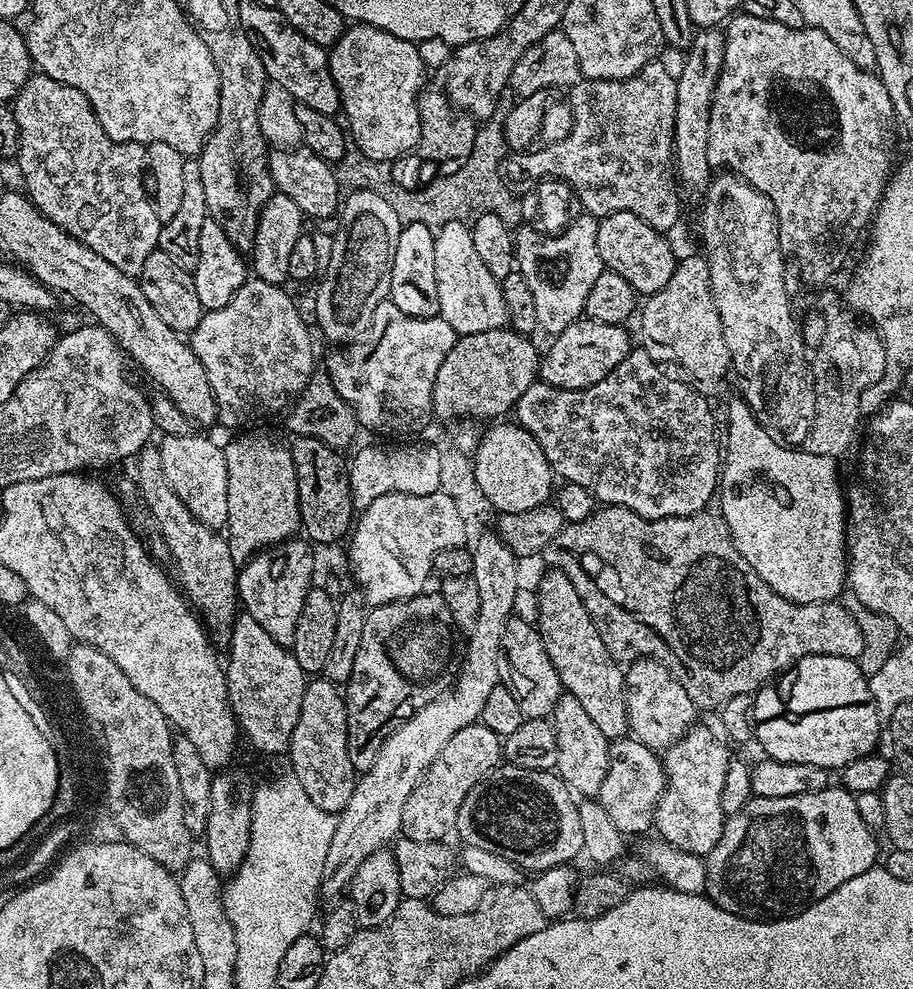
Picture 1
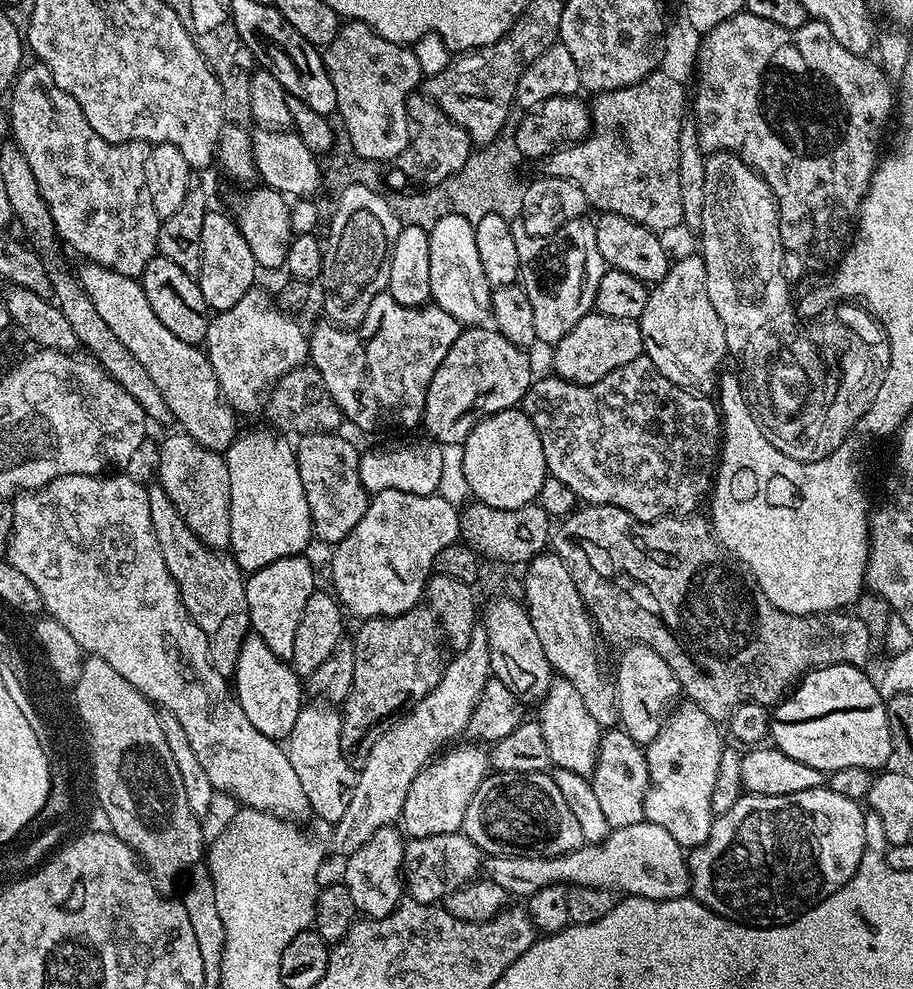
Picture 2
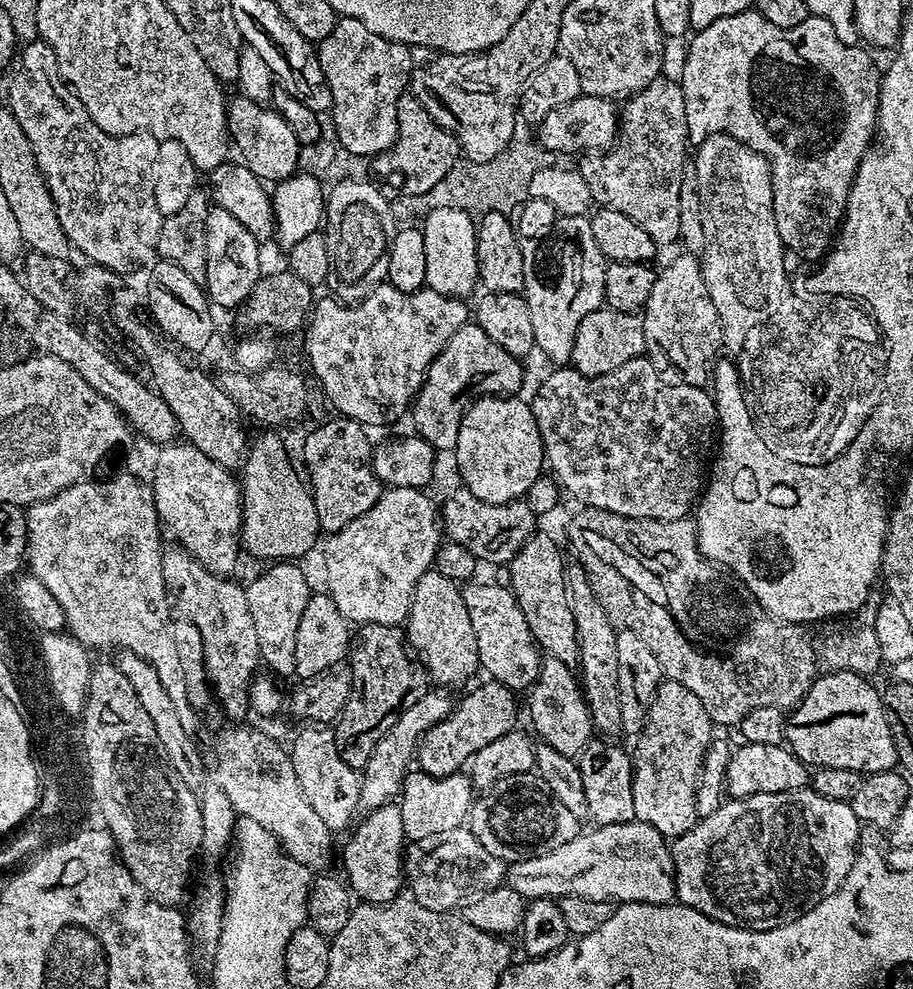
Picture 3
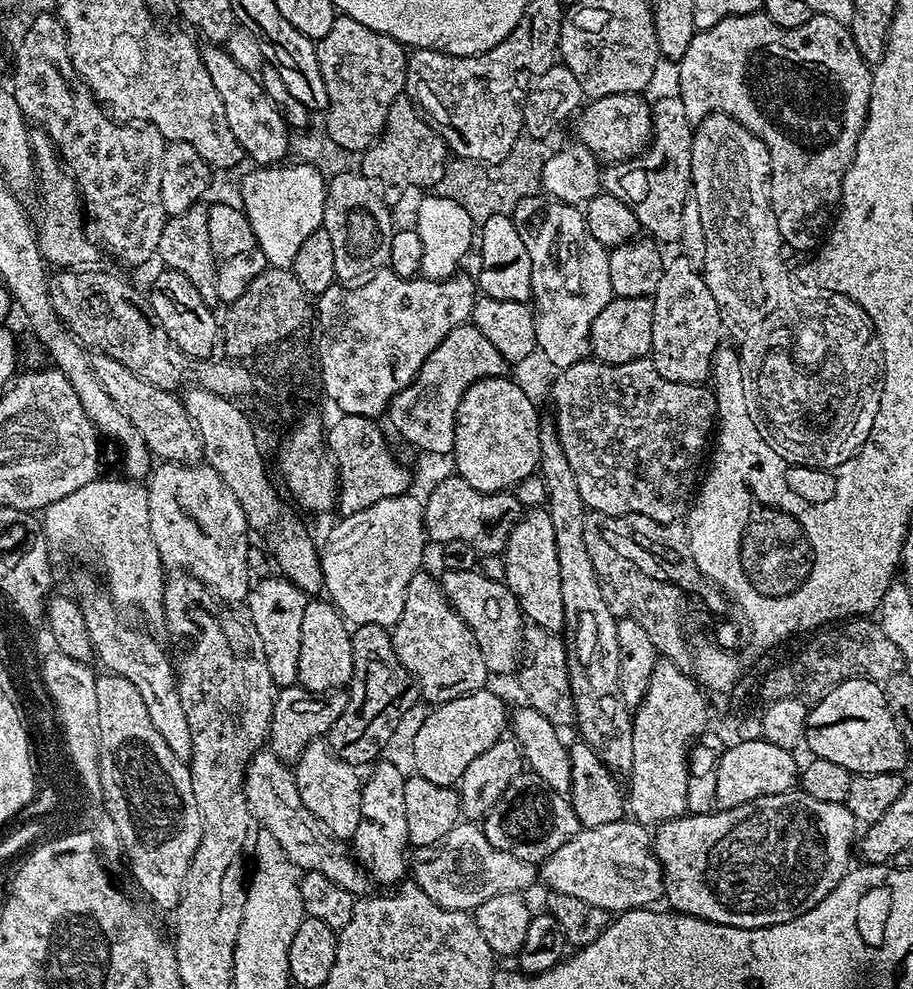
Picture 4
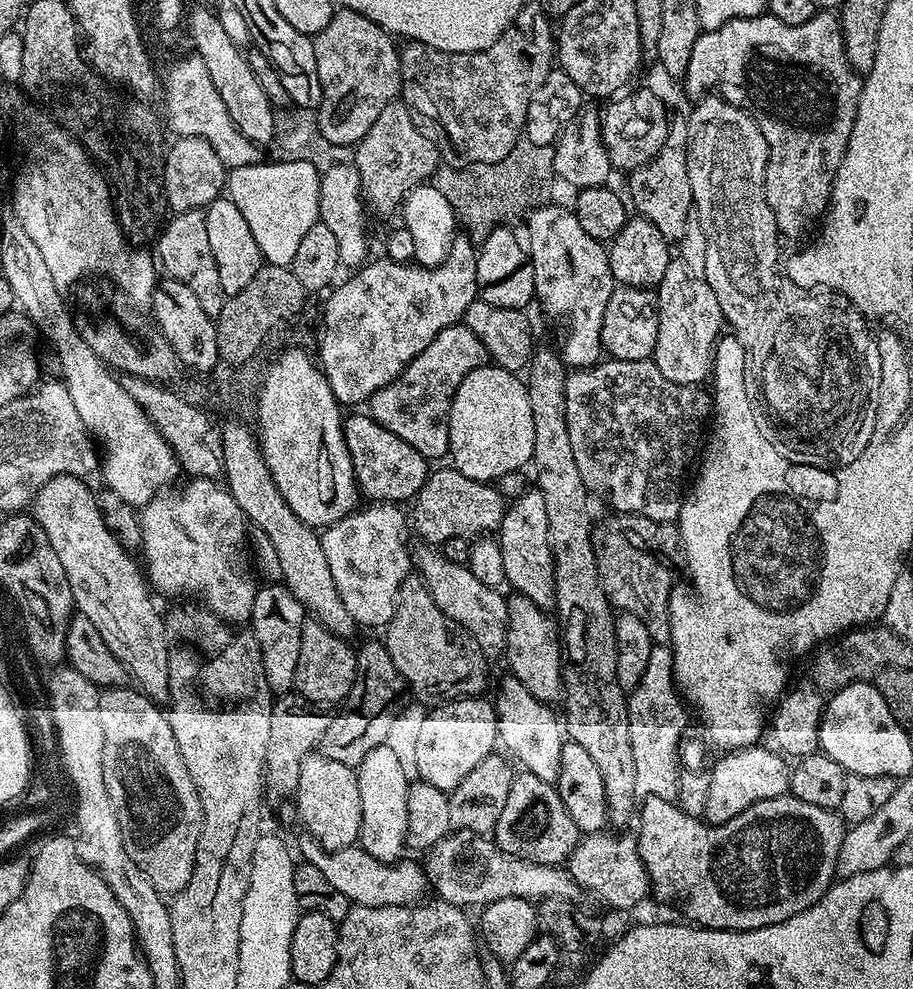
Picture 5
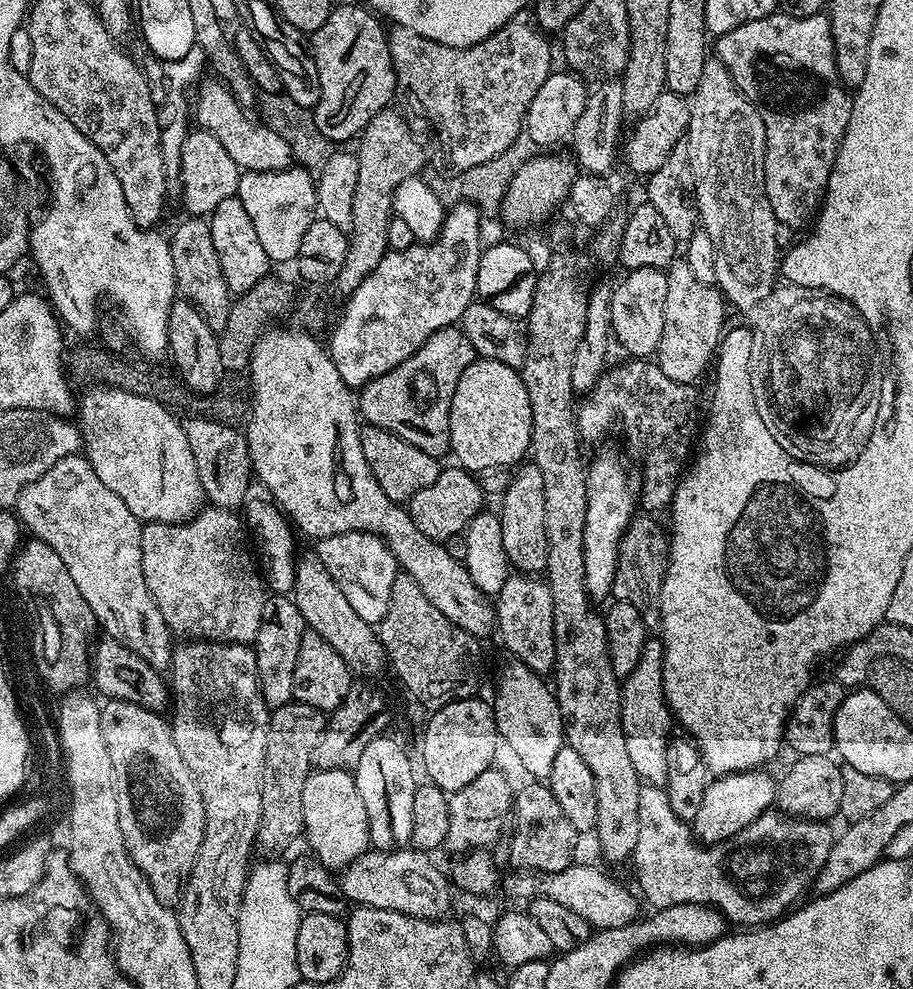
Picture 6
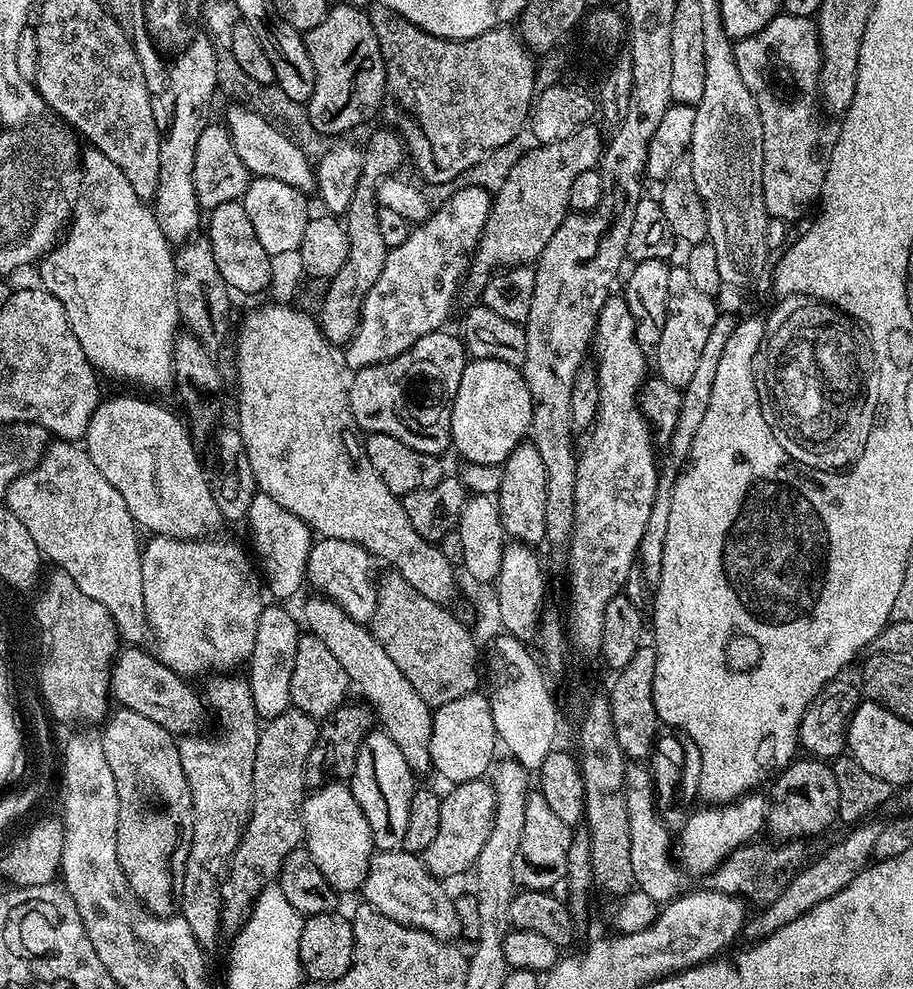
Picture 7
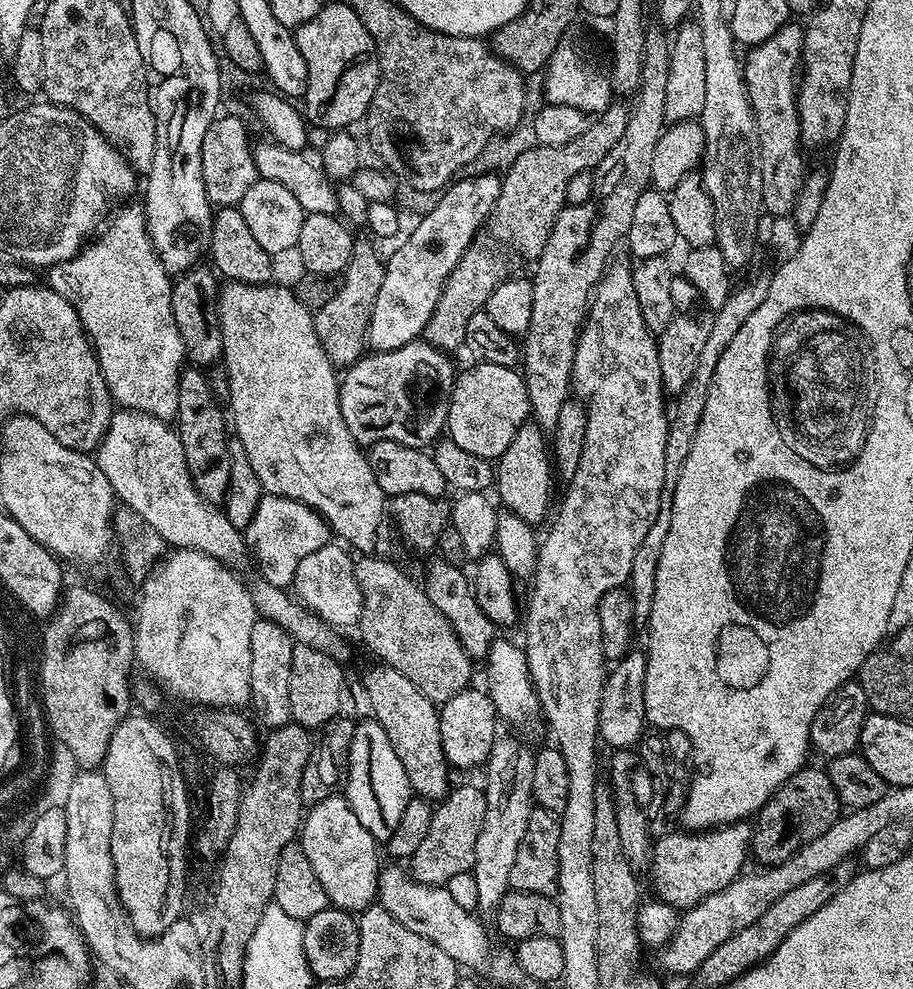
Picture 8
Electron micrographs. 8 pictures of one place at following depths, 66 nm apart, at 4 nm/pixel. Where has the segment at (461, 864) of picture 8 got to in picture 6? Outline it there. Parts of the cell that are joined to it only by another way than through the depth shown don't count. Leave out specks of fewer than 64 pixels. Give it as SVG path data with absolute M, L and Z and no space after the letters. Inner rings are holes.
M499 767L488 768L474 782L466 782L462 790L451 793L448 798L450 806L450 828L446 839L446 848L464 854L469 850L488 846L488 843L500 832L500 827L505 827L506 817L512 811L512 798L514 795L514 784L508 781L504 772L499 772Z

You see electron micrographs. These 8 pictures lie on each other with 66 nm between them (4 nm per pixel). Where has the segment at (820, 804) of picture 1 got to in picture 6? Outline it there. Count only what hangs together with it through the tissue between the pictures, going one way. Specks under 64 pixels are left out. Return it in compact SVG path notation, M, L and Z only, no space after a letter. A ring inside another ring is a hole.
M644 782L638 790L638 843L634 845L630 864L631 867L636 867L636 880L640 883L639 895L644 900L648 899L653 904L653 909L705 904L718 908L729 925L763 926L779 920L809 895L808 888L810 892L822 866L826 866L830 858L834 832L828 827L822 820L810 820L803 816L790 816L779 810L769 810L738 830L729 840L703 845L692 835L689 821L679 816L674 806L670 806L667 787Z

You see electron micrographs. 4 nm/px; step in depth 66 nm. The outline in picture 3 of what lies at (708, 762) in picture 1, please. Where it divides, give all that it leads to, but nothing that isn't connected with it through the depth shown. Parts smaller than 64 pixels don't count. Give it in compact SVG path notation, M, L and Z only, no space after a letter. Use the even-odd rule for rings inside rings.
M670 679L661 681L656 691L655 702L648 712L648 721L639 737L638 750L633 751L632 781L634 782L634 814L636 820L648 823L660 831L665 838L675 838L690 830L697 822L696 787L700 781L700 770L704 758L713 743L713 722L706 713L704 704L681 683Z

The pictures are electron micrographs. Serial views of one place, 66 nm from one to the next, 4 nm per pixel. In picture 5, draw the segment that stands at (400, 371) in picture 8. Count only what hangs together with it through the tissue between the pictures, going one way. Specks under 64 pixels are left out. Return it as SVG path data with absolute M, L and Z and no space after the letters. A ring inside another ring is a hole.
M464 323L451 324L446 330L442 330L406 366L406 370L400 375L398 380L382 386L372 395L370 401L370 415L386 430L398 434L414 450L418 450L422 455L435 458L435 456L448 456L448 419L450 418L450 406L454 402L454 394L458 386L462 386L462 378L475 368L489 363L488 351Z

